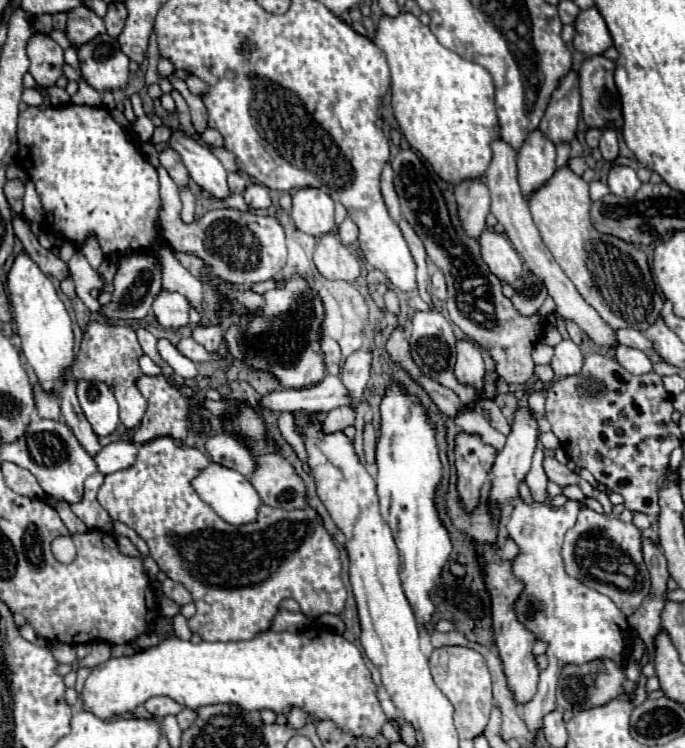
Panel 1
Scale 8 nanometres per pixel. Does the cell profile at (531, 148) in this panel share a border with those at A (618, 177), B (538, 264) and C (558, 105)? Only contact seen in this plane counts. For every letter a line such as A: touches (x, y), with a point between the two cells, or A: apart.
A: apart
B: touches (517, 178)
C: touches (547, 137)

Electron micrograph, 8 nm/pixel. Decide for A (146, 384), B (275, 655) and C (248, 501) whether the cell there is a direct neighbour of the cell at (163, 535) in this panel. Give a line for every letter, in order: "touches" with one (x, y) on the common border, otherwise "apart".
A: touches (160, 436)
B: touches (236, 640)
C: touches (212, 507)

